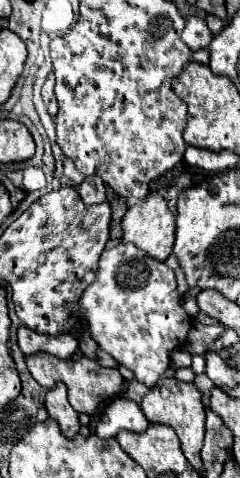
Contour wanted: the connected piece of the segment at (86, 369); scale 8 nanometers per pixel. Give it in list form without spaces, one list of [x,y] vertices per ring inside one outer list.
[[[37,352],[27,356],[27,368],[31,372],[31,376],[43,386],[43,388],[53,388],[55,382],[63,382],[69,388],[69,402],[77,412],[85,412],[85,414],[93,414],[101,402],[107,402],[111,398],[115,398],[117,394],[121,394],[123,388],[123,378],[119,374],[119,370],[115,368],[105,368],[101,366],[97,360],[89,360],[85,356],[77,358],[77,360],[61,360],[53,354],[47,352]]]

